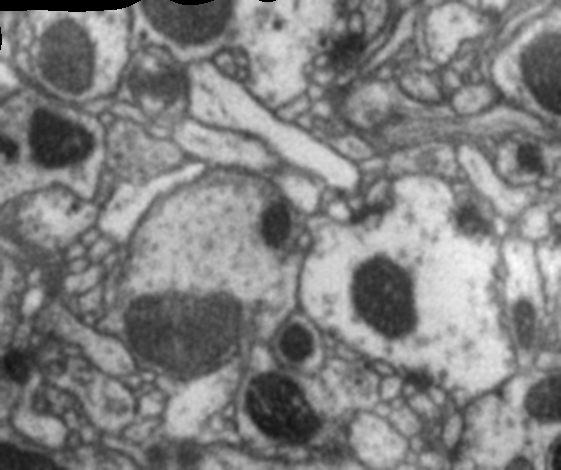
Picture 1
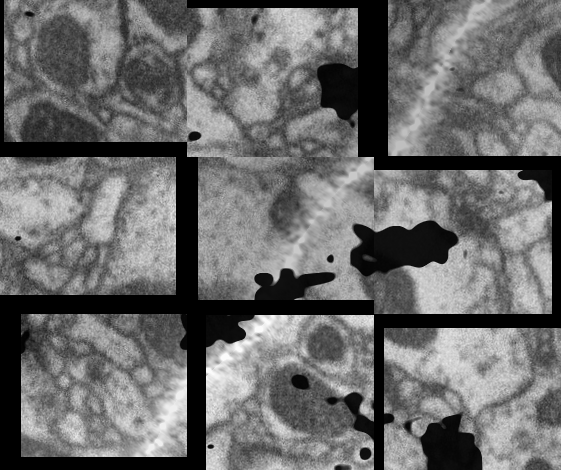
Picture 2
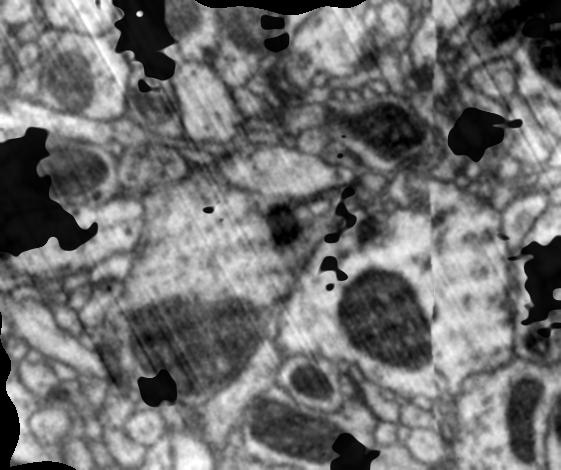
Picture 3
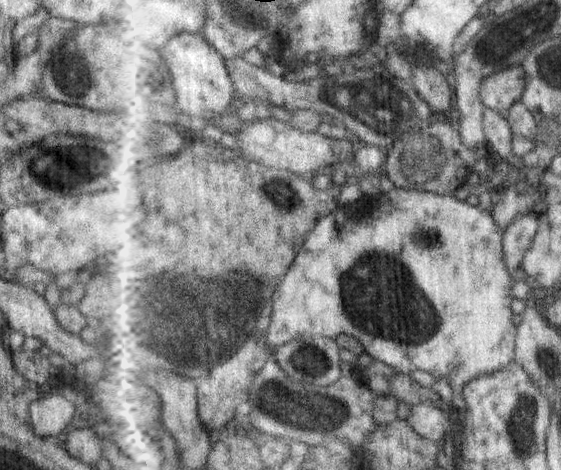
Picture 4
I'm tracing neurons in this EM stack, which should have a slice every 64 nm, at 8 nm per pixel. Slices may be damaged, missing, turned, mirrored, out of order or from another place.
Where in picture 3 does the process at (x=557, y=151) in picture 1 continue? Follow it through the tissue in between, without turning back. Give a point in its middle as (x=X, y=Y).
(x=532, y=144)

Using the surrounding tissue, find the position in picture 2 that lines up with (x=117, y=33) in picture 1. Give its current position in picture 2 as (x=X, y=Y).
(x=114, y=27)

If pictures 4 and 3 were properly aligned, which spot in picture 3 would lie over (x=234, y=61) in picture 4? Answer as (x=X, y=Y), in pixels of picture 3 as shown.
(x=237, y=87)

